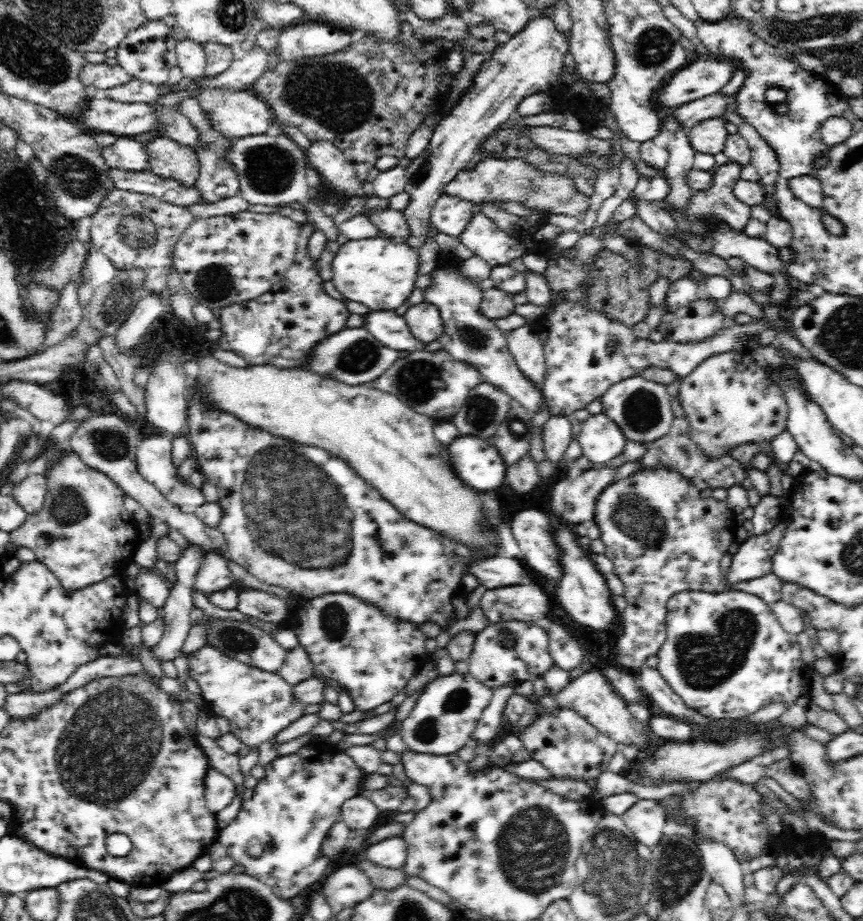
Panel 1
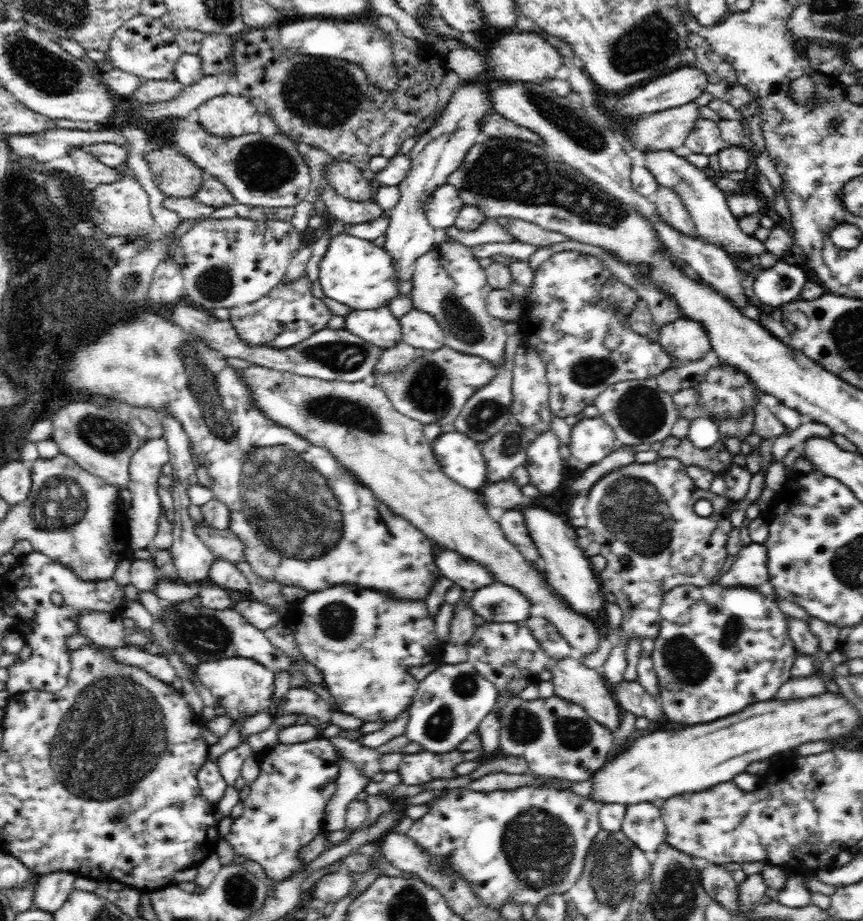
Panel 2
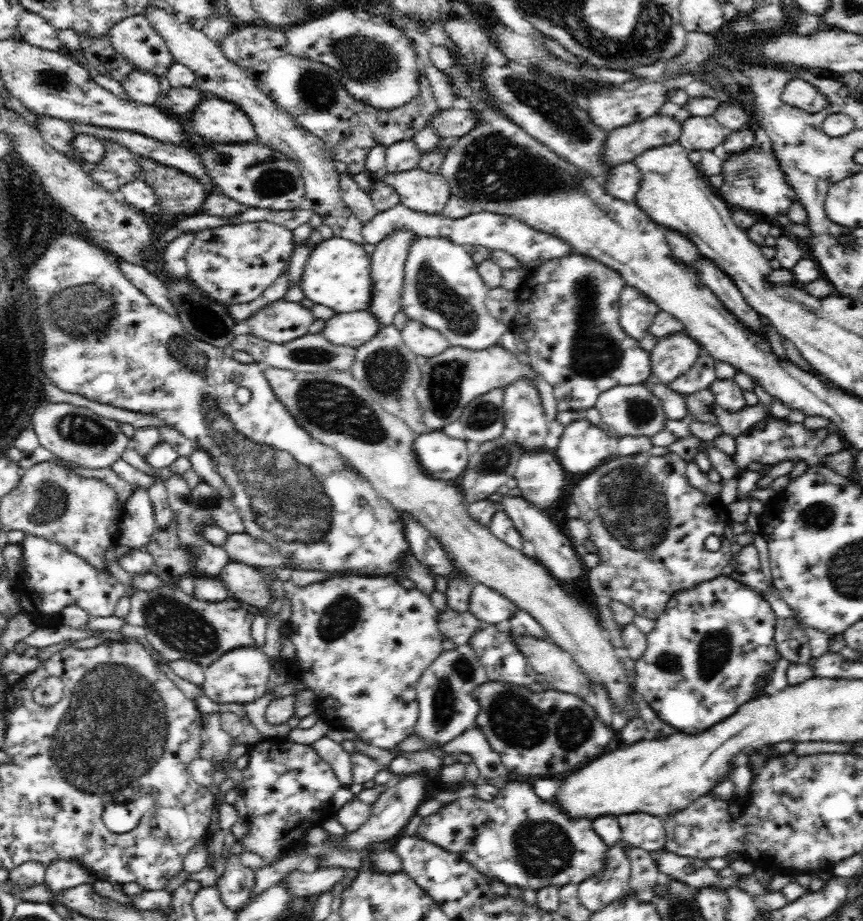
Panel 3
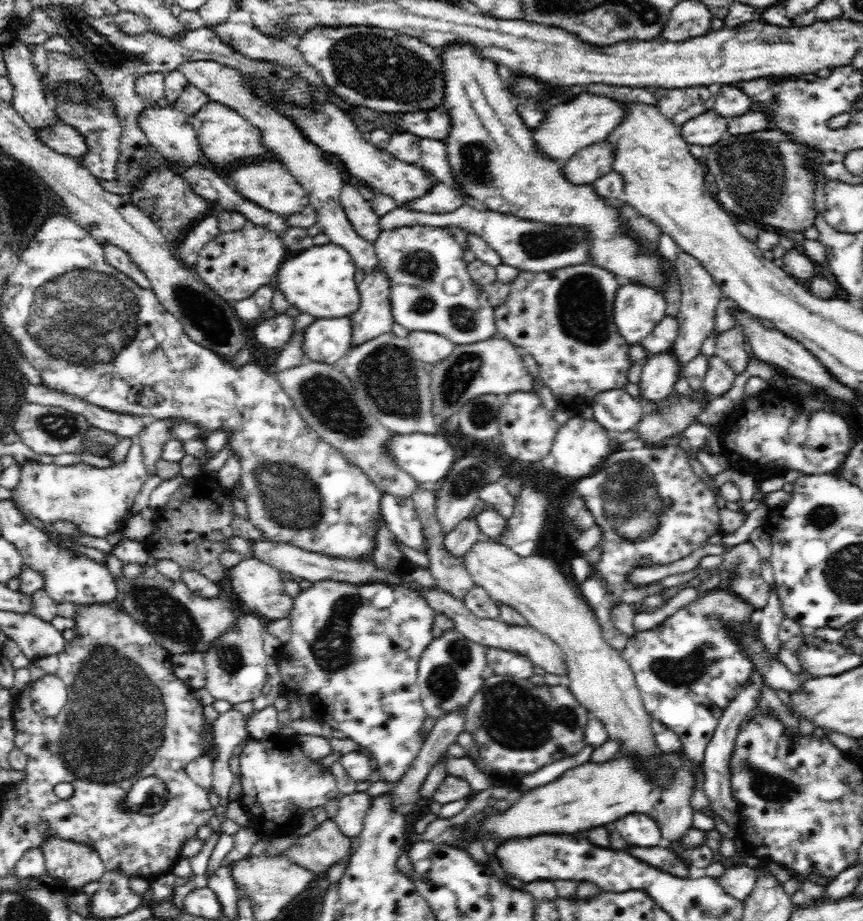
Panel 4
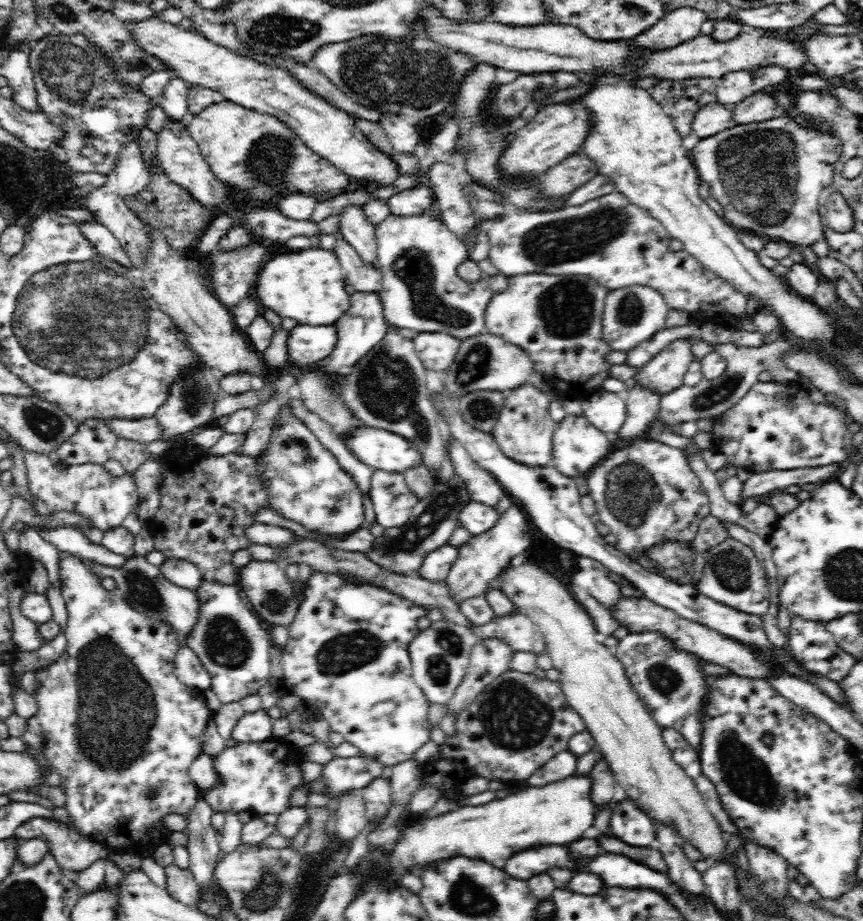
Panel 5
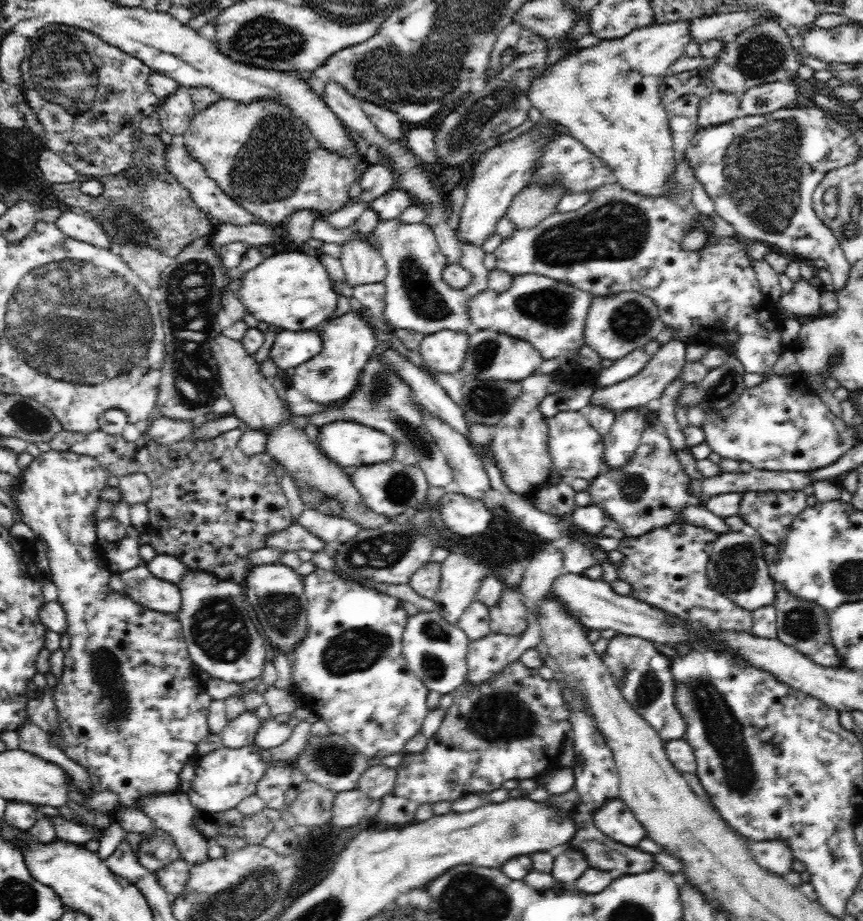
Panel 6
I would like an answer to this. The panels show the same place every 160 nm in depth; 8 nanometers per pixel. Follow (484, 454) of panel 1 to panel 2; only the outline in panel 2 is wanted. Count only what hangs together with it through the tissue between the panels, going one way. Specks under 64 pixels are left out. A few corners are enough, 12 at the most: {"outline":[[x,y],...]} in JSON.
{"outline":[[443,430],[432,451],[446,476],[475,491],[487,485],[478,443]]}

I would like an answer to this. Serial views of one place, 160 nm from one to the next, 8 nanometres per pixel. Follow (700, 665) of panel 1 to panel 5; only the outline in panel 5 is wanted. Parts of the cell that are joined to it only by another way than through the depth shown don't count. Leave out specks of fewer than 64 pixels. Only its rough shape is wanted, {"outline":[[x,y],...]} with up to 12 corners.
{"outline":[[656,632],[613,649],[653,720],[698,750],[707,678]]}

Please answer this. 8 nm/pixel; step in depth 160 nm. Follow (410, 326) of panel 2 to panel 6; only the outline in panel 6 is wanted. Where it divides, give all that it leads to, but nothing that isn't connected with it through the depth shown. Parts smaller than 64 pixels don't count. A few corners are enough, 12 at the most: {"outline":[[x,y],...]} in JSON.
{"outline":[[442,330],[426,335],[423,362],[454,374],[468,352],[469,334]]}

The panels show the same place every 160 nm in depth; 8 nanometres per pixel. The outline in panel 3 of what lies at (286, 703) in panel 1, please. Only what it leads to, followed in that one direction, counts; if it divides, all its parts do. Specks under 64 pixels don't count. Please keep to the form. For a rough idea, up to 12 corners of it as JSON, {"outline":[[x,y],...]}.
{"outline":[[258,647],[232,648],[205,668],[214,703],[247,704],[268,689]]}

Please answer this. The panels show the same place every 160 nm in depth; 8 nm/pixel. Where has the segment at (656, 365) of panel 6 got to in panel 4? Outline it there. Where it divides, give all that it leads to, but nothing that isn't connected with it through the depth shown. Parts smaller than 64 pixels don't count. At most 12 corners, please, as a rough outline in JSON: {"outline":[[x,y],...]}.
{"outline":[[690,254],[679,255],[674,393],[692,396],[683,368],[702,354],[724,294]]}

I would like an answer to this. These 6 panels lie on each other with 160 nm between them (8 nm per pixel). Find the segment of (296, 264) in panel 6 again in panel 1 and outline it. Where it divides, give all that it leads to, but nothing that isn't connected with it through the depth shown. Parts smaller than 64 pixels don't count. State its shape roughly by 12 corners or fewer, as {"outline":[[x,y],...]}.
{"outline":[[348,241],[333,286],[371,311],[415,289],[419,254],[401,241]]}

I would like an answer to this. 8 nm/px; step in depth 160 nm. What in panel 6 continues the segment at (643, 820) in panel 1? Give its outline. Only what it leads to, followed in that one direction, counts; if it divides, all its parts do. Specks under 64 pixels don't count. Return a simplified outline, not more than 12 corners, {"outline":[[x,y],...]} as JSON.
{"outline":[[620,798],[589,813],[596,828],[636,847],[644,827]]}

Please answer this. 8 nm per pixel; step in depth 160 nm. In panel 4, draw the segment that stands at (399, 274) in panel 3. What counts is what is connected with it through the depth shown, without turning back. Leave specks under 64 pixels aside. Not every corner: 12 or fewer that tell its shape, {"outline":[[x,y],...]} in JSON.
{"outline":[[380,267],[358,285],[351,347],[392,331],[390,285]]}

